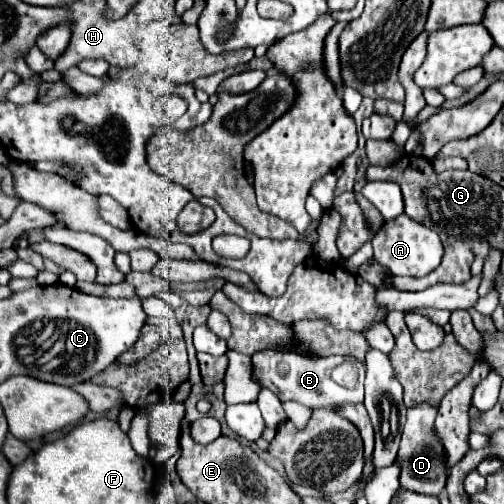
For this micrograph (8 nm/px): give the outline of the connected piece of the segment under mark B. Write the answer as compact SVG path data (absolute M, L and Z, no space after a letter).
M256 351L252 355L252 363L256 363L256 377L264 381L264 387L268 387L272 393L278 395L280 401L298 401L310 409L338 409L346 403L360 403L364 401L364 377L362 371L356 379L356 387L348 389L332 379L332 371L346 363L354 361L348 355L330 355L330 357L308 357L298 353L280 353L280 351Z

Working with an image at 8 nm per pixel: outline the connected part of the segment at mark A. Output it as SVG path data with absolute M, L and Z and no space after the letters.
M398 215L390 221L384 221L384 225L378 229L378 233L372 239L374 247L374 261L378 261L382 267L386 267L392 275L410 275L410 277L424 277L432 273L444 255L442 241L436 231L428 229L422 223L416 223L408 215Z

